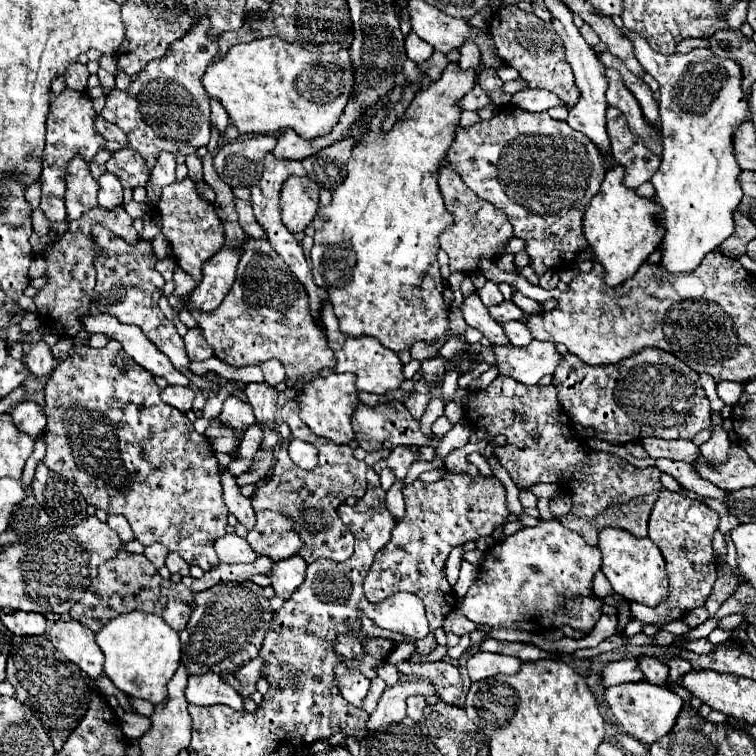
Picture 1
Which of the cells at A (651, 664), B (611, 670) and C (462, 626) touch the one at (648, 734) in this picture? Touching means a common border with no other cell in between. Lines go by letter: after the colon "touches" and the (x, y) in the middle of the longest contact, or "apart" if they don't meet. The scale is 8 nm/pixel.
A: touches (654, 684)
B: touches (625, 681)
C: apart

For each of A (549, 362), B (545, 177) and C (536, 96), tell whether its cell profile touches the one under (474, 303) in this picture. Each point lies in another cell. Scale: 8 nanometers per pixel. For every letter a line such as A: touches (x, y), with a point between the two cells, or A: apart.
A: touches (501, 344)
B: apart
C: apart

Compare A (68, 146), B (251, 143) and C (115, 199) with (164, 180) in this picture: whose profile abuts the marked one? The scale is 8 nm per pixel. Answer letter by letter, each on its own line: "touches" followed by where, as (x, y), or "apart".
A: apart
B: apart
C: apart

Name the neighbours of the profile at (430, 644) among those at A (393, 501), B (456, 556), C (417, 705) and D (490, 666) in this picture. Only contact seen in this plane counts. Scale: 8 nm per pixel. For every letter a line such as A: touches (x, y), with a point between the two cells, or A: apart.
A: touches (404, 503)
B: touches (444, 564)
C: apart
D: apart

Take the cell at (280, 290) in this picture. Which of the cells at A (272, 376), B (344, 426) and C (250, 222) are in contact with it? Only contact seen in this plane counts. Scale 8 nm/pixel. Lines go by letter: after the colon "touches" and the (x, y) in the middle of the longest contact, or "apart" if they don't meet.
A: touches (280, 363)
B: touches (310, 377)
C: touches (256, 237)

